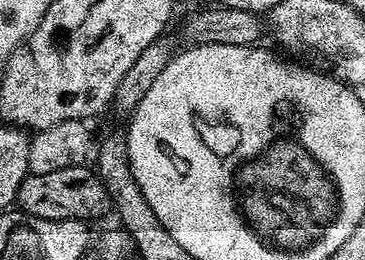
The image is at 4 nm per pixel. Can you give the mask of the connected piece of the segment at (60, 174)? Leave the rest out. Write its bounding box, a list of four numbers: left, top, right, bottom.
[16,164,111,222]

